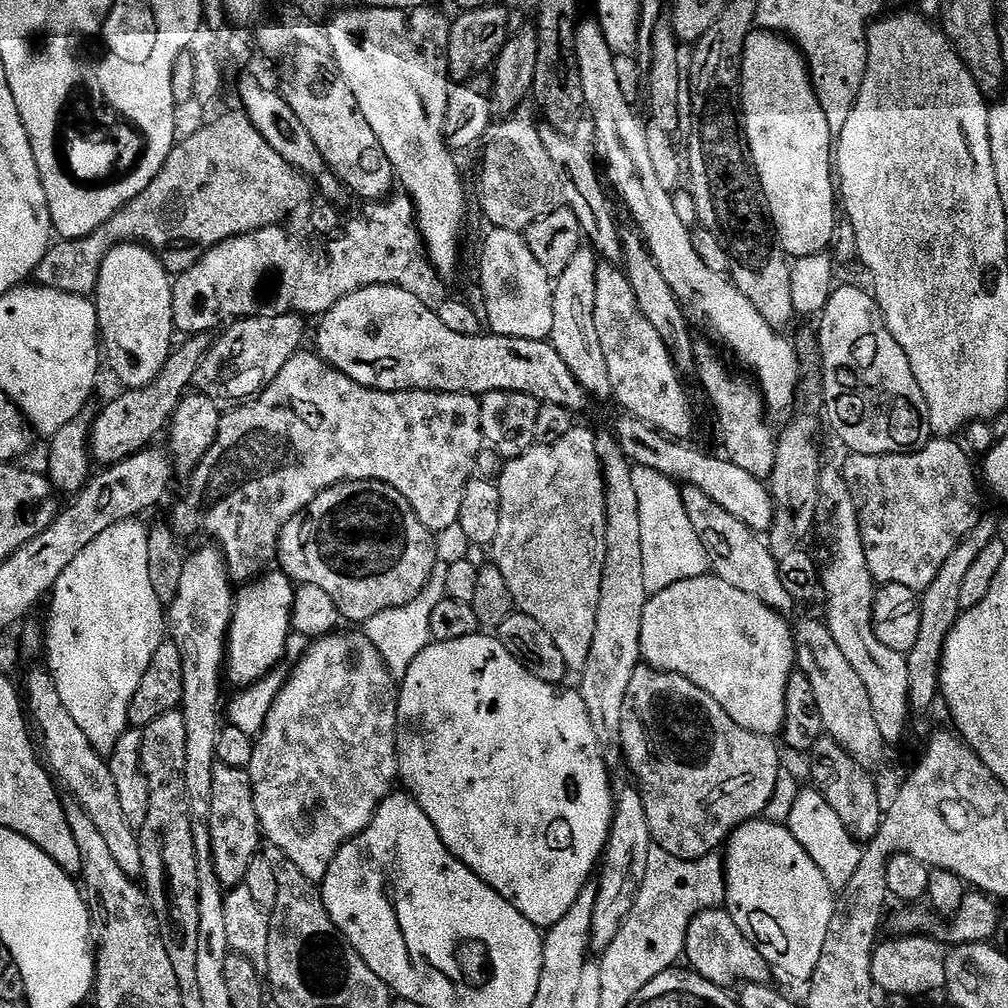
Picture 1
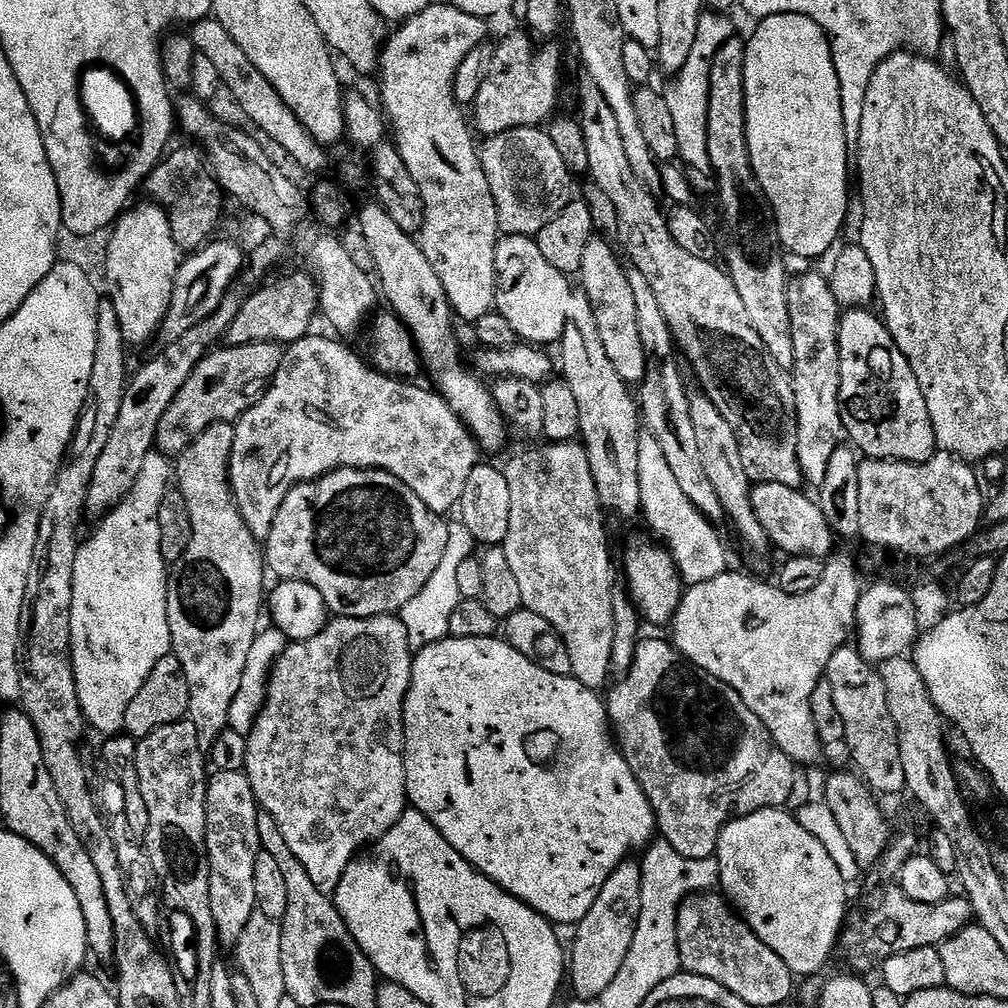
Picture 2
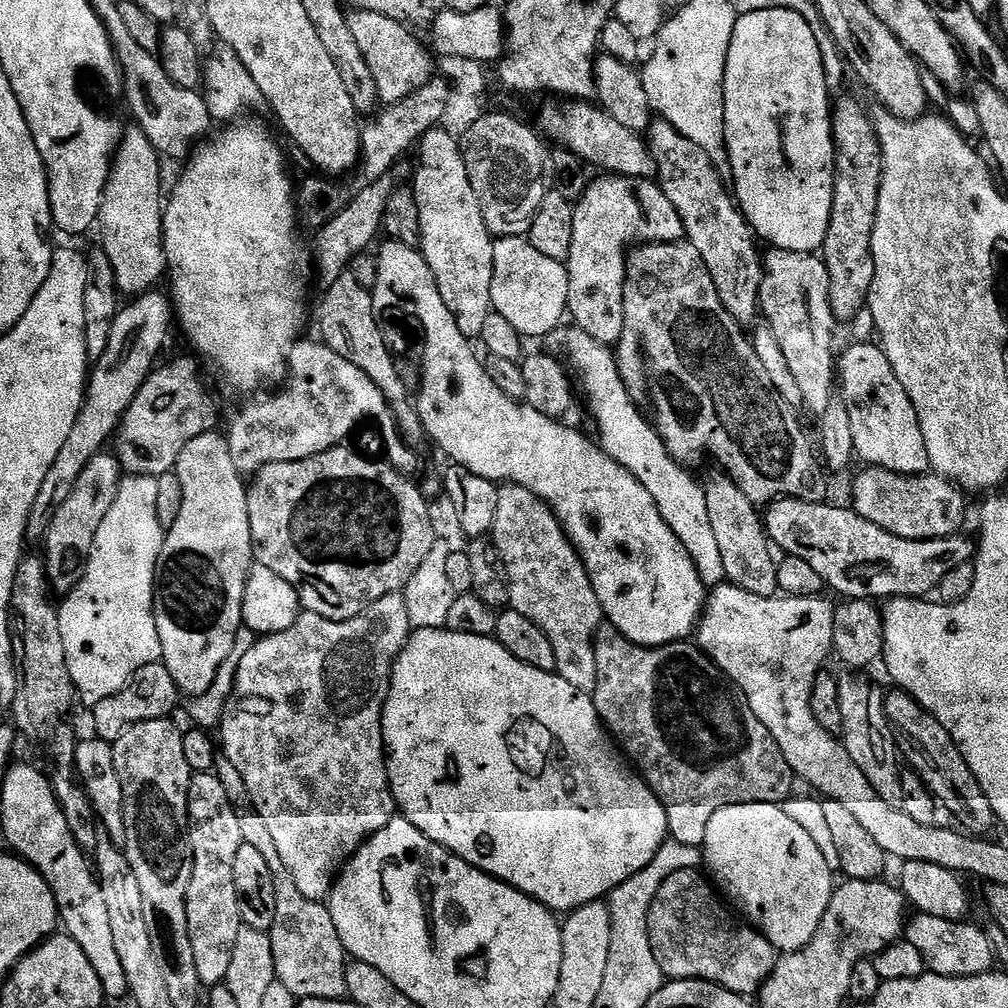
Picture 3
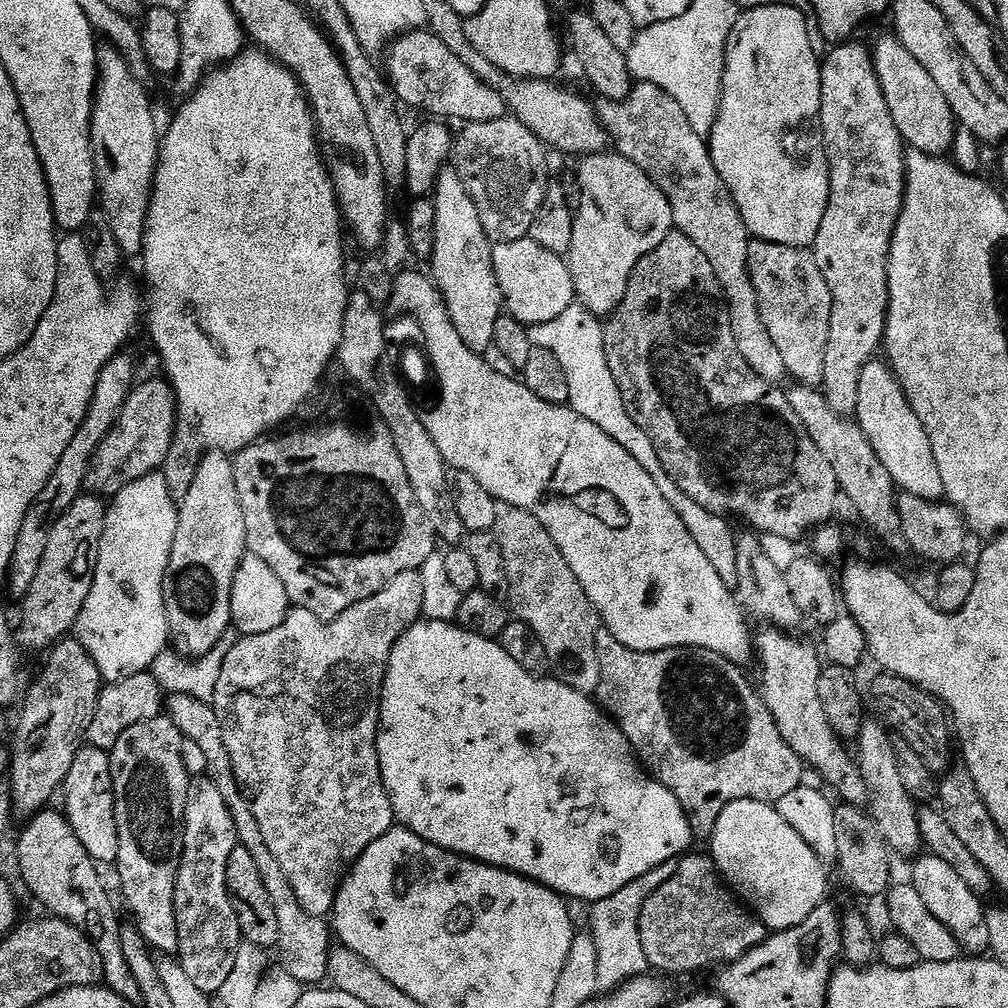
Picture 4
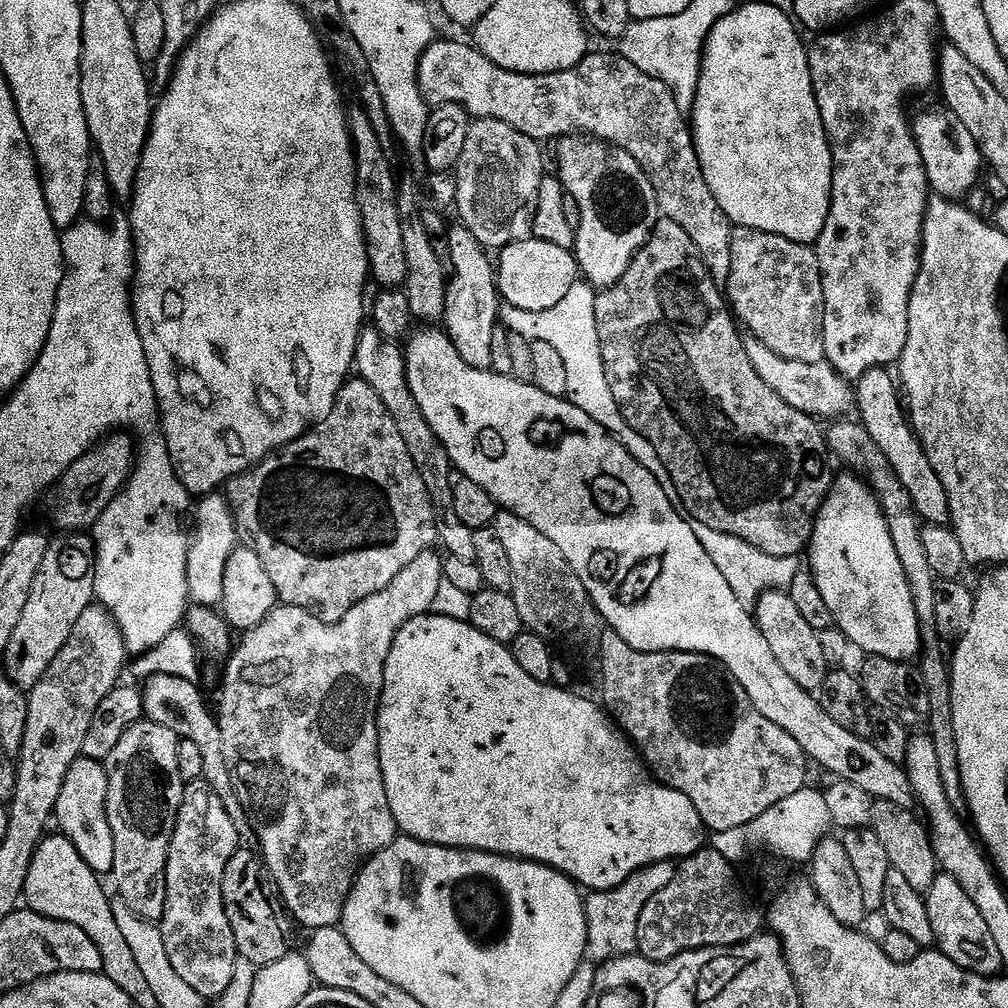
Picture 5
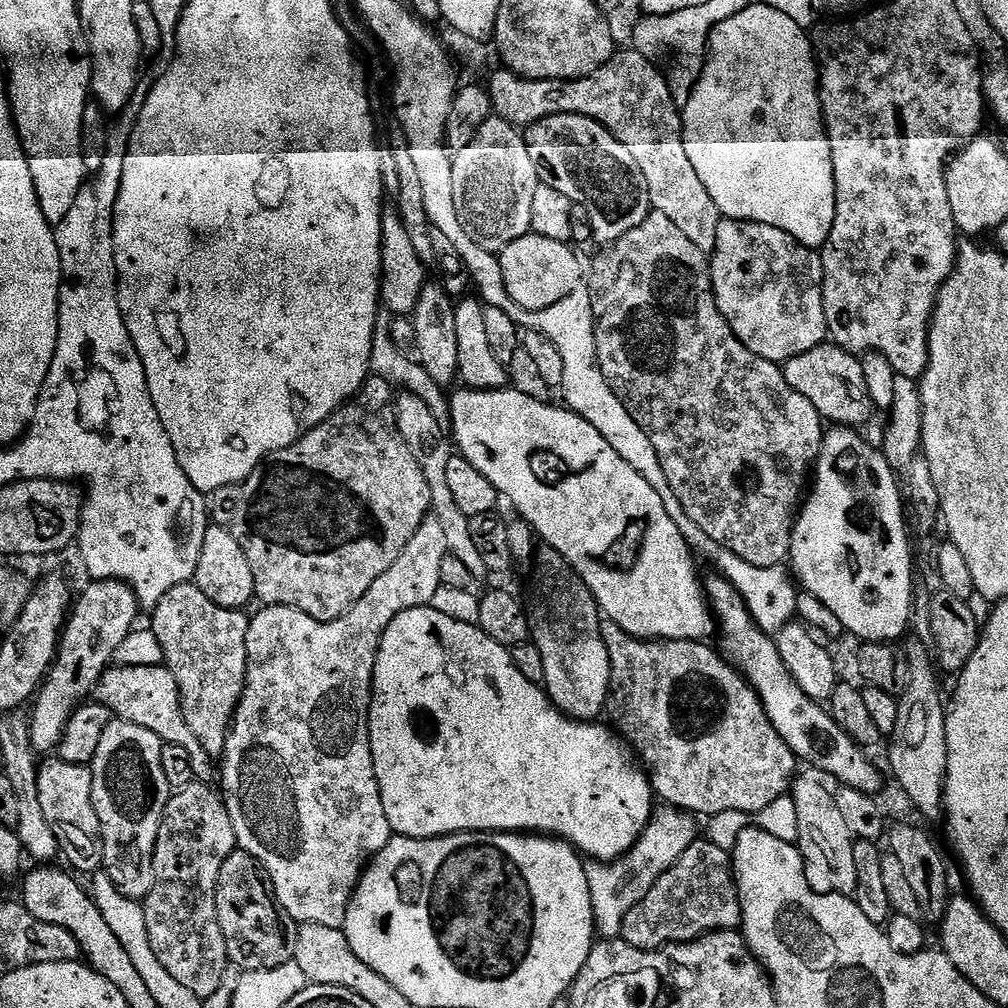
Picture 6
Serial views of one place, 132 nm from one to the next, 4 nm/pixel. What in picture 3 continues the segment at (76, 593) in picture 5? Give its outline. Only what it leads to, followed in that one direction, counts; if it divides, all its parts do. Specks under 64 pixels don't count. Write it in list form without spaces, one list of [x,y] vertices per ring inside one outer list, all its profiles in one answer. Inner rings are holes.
[[[101,454],[93,458],[90,466],[82,472],[78,487],[74,489],[70,498],[66,498],[66,502],[62,502],[58,514],[54,514],[52,524],[48,528],[48,578],[57,593],[71,594],[79,587],[88,557],[95,546],[95,535],[105,521],[106,514],[115,508],[116,500],[122,494],[122,465],[115,455],[108,455]]]

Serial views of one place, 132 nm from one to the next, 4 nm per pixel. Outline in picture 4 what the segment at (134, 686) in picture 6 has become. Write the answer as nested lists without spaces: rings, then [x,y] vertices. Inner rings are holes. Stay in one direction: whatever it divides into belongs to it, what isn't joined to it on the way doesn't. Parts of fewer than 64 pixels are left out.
[[[176,694],[167,697],[166,715],[174,722],[174,726],[178,726],[185,740],[198,742],[200,749],[206,753],[207,775],[222,790],[222,798],[226,798],[226,806],[234,818],[239,847],[250,850],[250,854],[254,854],[254,862],[258,862],[258,870],[266,882],[266,890],[278,914],[278,934],[280,935],[278,951],[280,951],[280,960],[284,963],[281,964],[283,971],[289,972],[301,986],[323,985],[320,983],[328,980],[328,955],[334,947],[334,936],[330,931],[329,921],[310,914],[296,901],[296,895],[286,874],[282,874],[282,866],[278,866],[278,858],[274,858],[274,854],[266,846],[262,838],[262,830],[252,813],[249,797],[237,784],[236,775],[232,773],[230,754],[222,738],[222,726],[218,722],[218,714],[212,708],[211,703],[199,701],[198,698],[188,694]]]

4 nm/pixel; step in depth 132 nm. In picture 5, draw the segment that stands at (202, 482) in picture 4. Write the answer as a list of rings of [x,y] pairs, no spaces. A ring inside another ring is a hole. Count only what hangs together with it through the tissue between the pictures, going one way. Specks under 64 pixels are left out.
[[[209,494],[195,505],[196,532],[191,533],[188,545],[188,561],[186,562],[186,582],[188,598],[193,605],[201,608],[216,608],[222,598],[222,582],[226,578],[226,562],[230,562],[230,554],[238,547],[236,523],[232,517],[232,507],[220,494]]]

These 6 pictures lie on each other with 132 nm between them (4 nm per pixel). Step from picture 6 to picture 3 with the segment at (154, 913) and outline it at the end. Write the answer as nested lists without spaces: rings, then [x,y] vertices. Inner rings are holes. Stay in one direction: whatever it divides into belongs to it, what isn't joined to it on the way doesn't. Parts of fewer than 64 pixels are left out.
[[[198,772],[190,782],[189,823],[192,826],[192,849],[194,866],[191,868],[192,881],[186,898],[186,916],[188,918],[188,937],[194,946],[195,963],[198,978],[204,986],[220,986],[227,981],[230,964],[234,962],[234,946],[245,927],[240,913],[240,895],[234,882],[234,870],[238,850],[246,842],[246,824],[235,804],[232,803],[226,786],[222,786],[219,775],[211,772]]]

